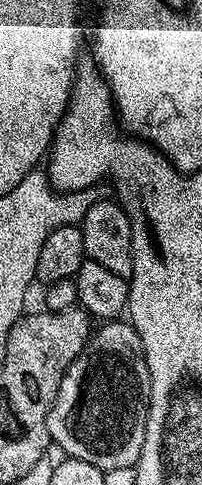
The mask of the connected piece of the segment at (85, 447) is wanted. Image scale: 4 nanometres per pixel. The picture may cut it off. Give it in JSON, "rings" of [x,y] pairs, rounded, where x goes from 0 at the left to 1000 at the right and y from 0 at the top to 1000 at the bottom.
{"rings":[[[559,658],[490,672],[500,678],[450,689],[426,713],[426,732],[401,732],[376,742],[351,744],[332,765],[307,773],[307,790],[287,798],[277,829],[248,839],[238,849],[238,897],[262,920],[277,918],[337,942],[381,942],[465,963],[510,967],[649,967],[703,938],[703,905],[723,905],[723,856],[743,839],[743,757],[723,757],[723,740],[703,724],[703,699],[683,699],[683,682],[649,666],[614,658]]]}

